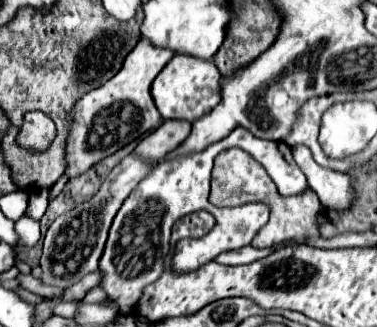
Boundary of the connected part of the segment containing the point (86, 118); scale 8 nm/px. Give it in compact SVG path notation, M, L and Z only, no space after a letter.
M138 41L138 45L128 53L122 69L102 87L86 93L74 109L70 111L68 141L66 141L66 177L74 179L86 173L92 165L108 155L114 155L124 145L136 141L138 137L158 129L162 117L152 101L150 85L164 65L174 57L168 49L156 49L148 41Z

